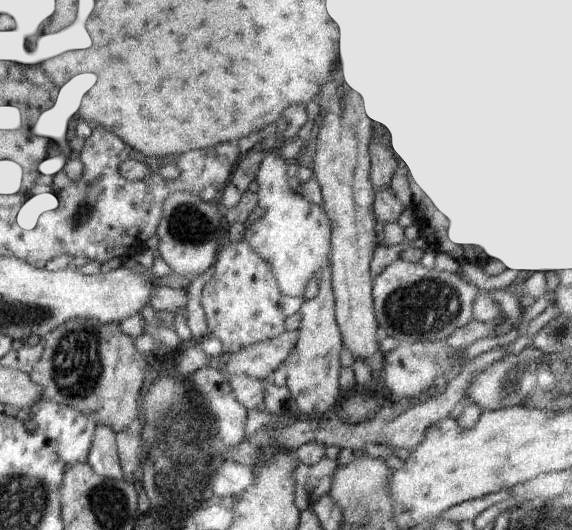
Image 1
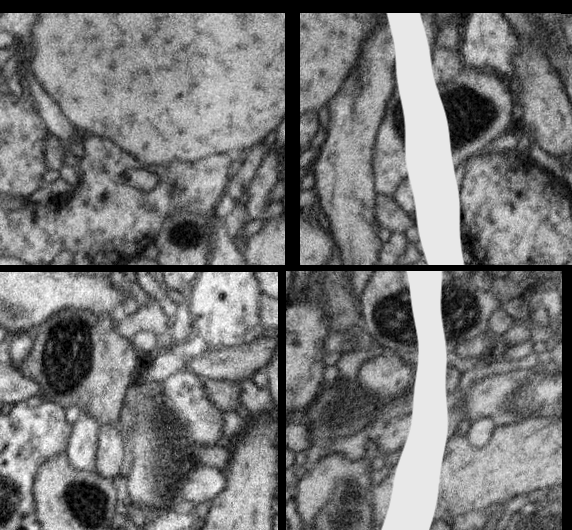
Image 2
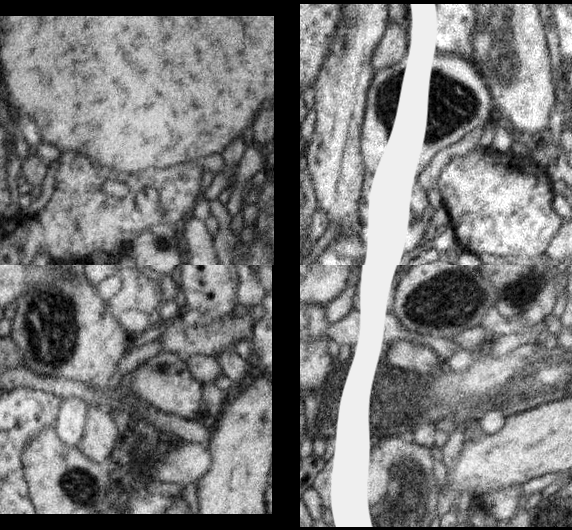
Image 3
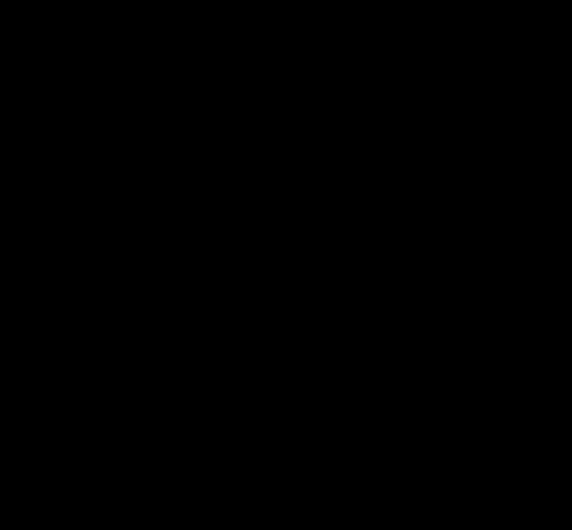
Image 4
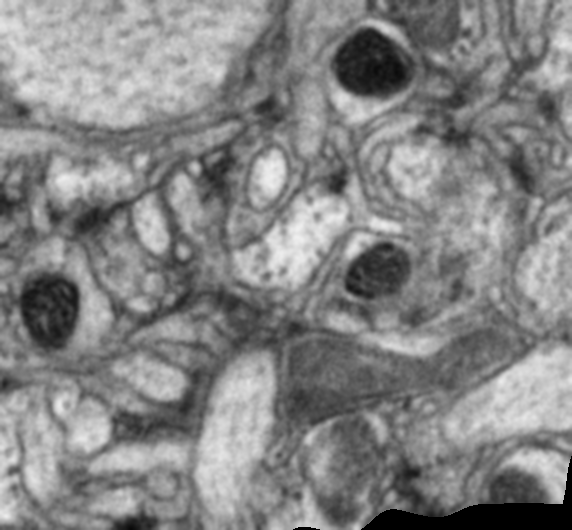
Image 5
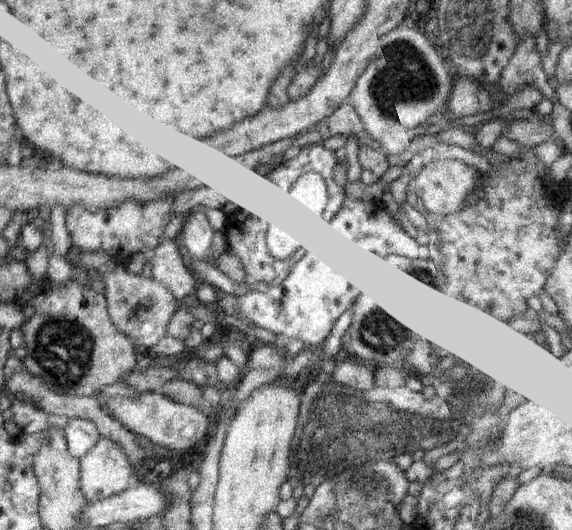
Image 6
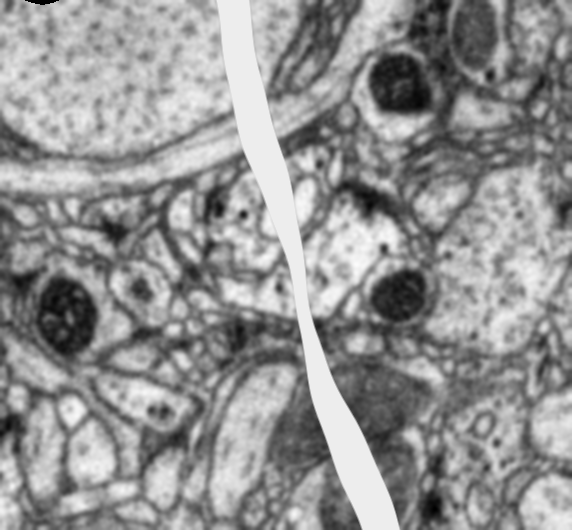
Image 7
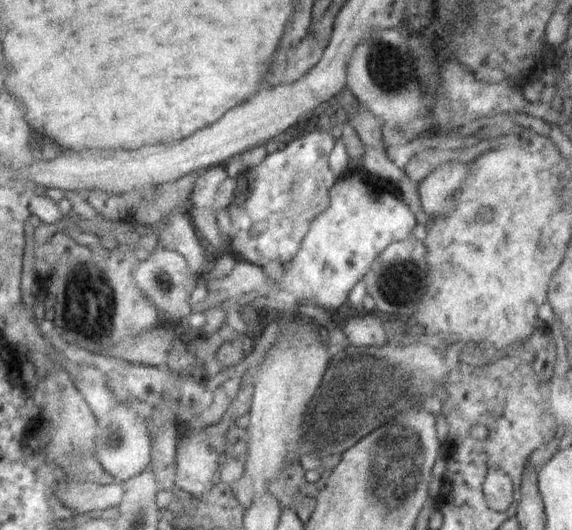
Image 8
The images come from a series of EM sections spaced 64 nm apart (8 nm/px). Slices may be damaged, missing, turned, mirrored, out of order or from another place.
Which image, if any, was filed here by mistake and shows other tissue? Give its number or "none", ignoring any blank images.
none

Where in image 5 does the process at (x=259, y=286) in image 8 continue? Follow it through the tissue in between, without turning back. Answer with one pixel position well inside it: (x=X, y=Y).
(x=286, y=258)

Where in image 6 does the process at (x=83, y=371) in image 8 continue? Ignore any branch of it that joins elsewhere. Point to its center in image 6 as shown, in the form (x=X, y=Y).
(x=81, y=434)

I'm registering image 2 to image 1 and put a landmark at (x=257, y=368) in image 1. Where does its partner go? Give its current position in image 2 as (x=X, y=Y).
(x=242, y=373)

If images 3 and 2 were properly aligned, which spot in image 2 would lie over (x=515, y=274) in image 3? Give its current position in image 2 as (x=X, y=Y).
(x=507, y=288)

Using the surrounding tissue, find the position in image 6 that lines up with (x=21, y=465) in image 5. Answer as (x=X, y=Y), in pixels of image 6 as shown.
(x=41, y=506)

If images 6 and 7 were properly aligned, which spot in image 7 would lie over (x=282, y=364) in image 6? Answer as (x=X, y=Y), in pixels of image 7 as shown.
(x=281, y=348)

